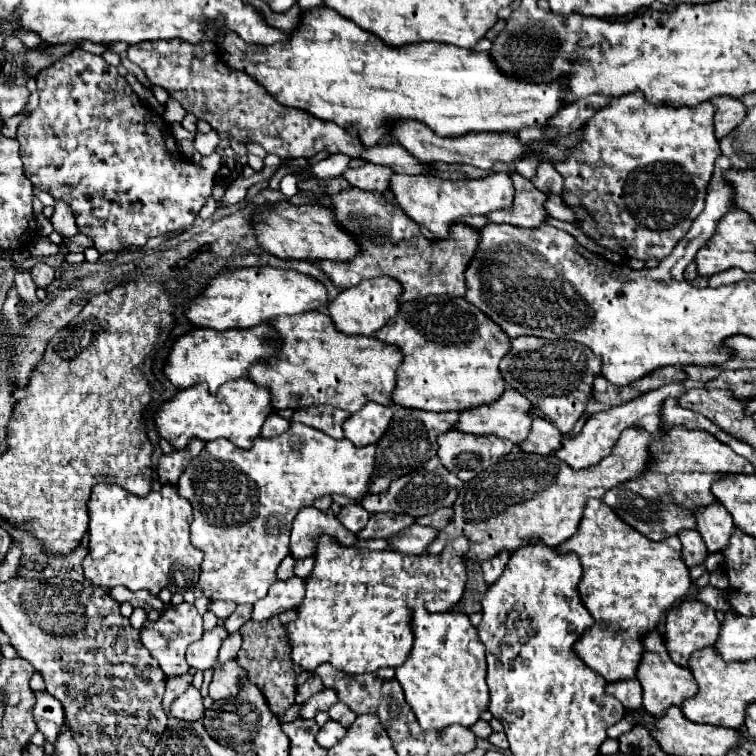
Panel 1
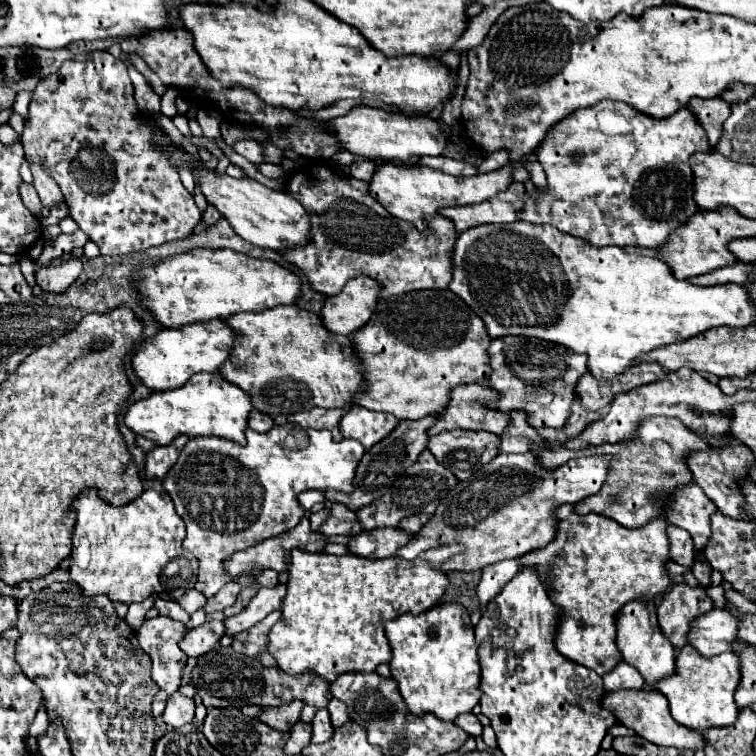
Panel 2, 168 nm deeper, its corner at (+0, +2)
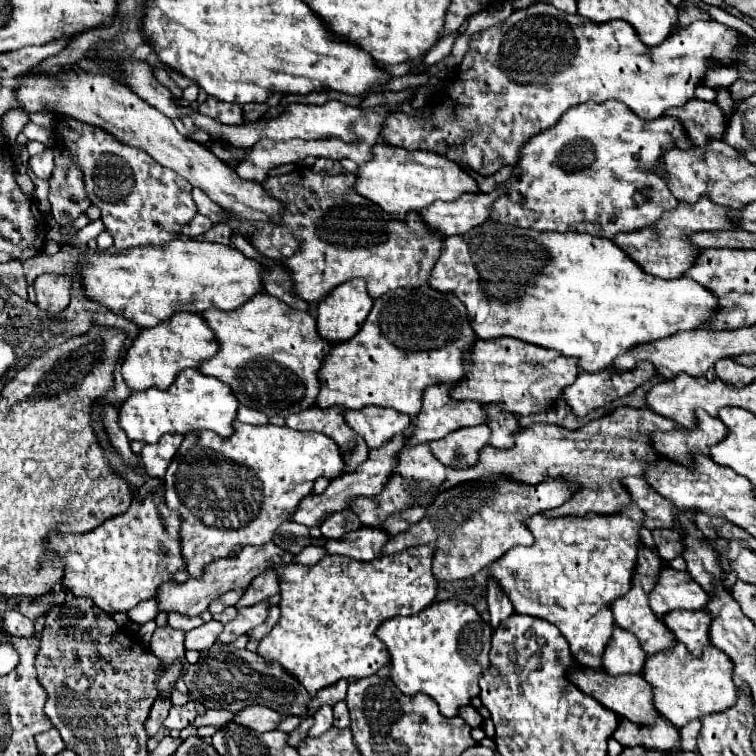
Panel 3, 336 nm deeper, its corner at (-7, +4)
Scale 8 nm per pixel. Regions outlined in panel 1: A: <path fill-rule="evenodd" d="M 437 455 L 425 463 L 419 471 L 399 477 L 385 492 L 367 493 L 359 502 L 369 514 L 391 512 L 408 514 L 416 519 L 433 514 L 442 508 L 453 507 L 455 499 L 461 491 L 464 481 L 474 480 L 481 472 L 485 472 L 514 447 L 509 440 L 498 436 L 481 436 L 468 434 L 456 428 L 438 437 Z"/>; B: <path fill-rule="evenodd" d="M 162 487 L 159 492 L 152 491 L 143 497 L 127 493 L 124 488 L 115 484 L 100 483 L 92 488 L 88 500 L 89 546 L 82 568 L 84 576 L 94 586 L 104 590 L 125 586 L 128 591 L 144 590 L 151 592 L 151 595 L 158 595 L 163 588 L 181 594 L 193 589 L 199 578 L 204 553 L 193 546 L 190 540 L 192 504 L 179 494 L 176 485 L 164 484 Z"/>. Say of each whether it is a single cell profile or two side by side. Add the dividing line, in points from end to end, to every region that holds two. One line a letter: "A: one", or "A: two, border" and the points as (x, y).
A: two, border (437, 454), (440, 462), (463, 481)
B: one

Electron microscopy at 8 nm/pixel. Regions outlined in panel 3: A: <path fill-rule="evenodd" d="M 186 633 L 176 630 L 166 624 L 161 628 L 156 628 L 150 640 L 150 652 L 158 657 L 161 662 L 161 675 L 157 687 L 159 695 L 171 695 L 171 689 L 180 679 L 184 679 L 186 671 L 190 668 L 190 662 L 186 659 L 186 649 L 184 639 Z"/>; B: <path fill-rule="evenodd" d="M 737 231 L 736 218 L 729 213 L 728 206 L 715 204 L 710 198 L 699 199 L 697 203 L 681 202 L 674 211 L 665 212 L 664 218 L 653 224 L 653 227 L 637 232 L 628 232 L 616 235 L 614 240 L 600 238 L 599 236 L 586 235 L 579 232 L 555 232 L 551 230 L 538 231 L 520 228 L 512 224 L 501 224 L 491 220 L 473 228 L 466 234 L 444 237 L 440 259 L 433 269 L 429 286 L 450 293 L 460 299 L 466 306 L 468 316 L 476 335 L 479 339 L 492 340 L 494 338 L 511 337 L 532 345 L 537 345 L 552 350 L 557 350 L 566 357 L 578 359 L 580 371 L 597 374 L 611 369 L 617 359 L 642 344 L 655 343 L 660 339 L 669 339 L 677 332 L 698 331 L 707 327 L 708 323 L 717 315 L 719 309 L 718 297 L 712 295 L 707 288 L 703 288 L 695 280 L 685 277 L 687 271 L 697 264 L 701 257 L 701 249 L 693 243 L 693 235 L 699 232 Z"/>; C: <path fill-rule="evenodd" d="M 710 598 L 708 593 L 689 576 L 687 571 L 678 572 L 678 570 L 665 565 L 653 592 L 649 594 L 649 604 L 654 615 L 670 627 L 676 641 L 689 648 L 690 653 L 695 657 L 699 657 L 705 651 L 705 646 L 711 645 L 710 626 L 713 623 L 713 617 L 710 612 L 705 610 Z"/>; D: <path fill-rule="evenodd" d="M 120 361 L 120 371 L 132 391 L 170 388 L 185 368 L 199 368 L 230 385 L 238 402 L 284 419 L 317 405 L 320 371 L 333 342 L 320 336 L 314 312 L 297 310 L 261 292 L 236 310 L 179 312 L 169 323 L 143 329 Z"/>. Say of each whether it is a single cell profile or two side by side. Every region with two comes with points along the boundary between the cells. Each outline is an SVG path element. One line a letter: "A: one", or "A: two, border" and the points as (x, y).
A: two, border (161, 667), (176, 663), (179, 667), (179, 677)
B: two, border (612, 241), (649, 273), (665, 279), (684, 277)
C: two, border (704, 609), (672, 610), (661, 618)
D: two, border (201, 313), (213, 332), (219, 348), (215, 355), (210, 359), (206, 359), (198, 367)

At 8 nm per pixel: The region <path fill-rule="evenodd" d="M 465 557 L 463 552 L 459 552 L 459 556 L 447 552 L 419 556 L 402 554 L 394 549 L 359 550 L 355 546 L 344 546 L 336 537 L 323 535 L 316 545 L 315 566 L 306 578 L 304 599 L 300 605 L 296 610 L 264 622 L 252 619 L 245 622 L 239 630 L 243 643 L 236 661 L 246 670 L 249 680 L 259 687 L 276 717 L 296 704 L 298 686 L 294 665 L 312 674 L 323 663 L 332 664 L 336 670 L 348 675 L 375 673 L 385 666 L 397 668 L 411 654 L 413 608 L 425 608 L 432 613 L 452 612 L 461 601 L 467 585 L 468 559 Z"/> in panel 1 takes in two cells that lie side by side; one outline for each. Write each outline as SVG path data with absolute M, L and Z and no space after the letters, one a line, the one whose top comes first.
M323 535L320 537L318 545L316 545L316 552L314 554L315 566L311 574L305 581L304 599L297 606L296 620L291 621L287 625L286 632L288 632L289 646L292 647L290 655L293 659L294 665L298 665L303 670L314 674L315 669L323 663L332 664L332 667L338 671L344 671L348 675L358 675L363 673L375 673L379 668L391 666L397 668L403 661L407 660L411 654L412 644L414 641L413 632L411 629L411 620L413 616L413 608L425 608L428 612L432 613L445 613L452 612L456 609L457 603L461 601L465 587L467 585L467 564L468 559L465 560L466 555L463 552L450 555L447 552L440 554L425 553L423 556L402 554L401 552L388 549L388 550L359 550L355 546L344 546L336 537Z
M296 610L281 613L280 616L274 616L264 622L256 622L250 619L245 622L239 633L243 638L243 643L236 661L241 668L246 670L249 680L256 684L265 696L269 708L276 717L285 714L285 711L296 704L297 682L294 663L291 659L291 649L289 646L287 625L296 620Z

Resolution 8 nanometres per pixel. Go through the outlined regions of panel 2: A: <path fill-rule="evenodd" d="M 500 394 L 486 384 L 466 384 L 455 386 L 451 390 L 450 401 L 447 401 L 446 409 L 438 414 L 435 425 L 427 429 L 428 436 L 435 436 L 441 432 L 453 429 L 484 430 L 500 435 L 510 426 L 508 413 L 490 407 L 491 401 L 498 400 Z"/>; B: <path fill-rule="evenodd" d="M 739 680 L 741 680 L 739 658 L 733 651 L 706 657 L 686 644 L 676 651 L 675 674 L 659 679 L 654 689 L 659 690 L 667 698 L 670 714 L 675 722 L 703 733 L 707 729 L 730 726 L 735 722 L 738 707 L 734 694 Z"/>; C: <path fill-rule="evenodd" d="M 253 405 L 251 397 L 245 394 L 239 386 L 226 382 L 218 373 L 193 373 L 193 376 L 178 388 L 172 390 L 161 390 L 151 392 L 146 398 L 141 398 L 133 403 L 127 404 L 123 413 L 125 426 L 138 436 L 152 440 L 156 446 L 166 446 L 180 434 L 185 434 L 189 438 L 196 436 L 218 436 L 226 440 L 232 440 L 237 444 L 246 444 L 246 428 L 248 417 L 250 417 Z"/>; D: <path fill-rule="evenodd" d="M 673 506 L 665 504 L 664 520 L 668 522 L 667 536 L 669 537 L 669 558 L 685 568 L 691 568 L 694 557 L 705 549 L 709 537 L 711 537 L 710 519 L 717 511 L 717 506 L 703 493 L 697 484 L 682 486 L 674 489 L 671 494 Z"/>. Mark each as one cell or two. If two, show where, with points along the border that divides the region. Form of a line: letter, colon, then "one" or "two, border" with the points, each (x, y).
A: one
B: one
C: one
D: two, border (668, 525), (672, 524), (682, 527), (690, 536), (693, 549), (697, 553)

